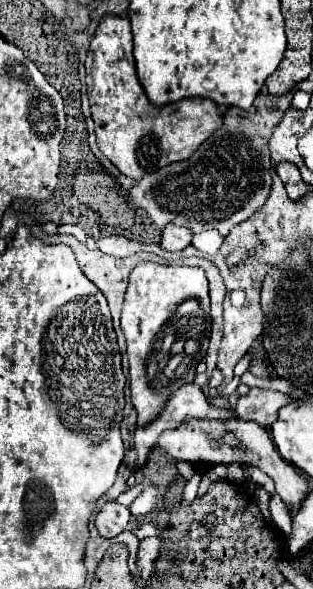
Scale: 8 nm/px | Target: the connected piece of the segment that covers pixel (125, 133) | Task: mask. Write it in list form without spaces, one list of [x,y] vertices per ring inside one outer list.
[[[107,16],[99,24],[89,44],[85,68],[97,144],[119,172],[133,180],[141,180],[149,172],[189,158],[223,124],[217,104],[209,98],[185,98],[161,108],[149,102],[137,80],[133,34],[127,18]]]

